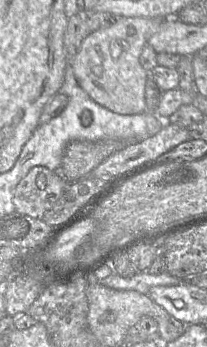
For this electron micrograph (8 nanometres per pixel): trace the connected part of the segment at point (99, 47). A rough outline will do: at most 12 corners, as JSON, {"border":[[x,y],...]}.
{"border":[[120,17],[68,63],[98,104],[147,111],[142,49],[164,18]]}

